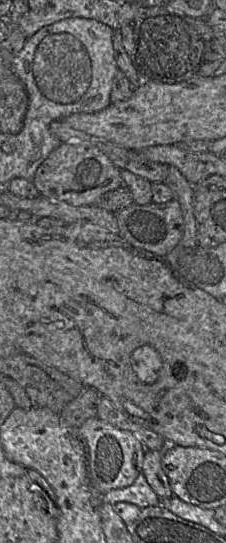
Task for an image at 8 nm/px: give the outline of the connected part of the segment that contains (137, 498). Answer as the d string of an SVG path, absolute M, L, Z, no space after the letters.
M140 474L132 485L103 494L103 503L129 502L140 508L158 506L161 500L162 498L152 489L143 474Z

